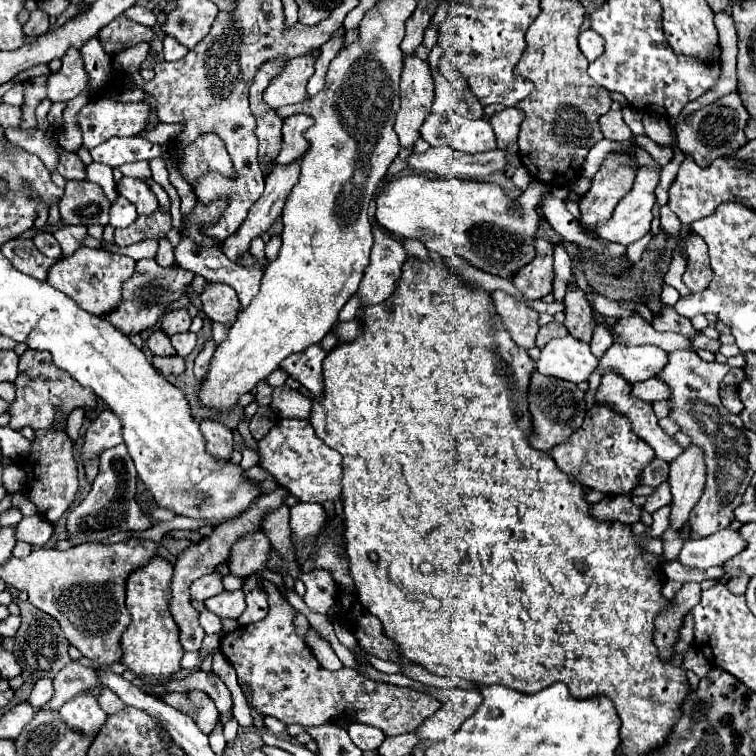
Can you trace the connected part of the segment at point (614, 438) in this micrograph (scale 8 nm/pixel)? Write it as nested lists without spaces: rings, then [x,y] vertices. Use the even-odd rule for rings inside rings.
[[[593,404],[583,426],[567,442],[555,446],[551,458],[563,472],[575,474],[591,490],[629,496],[639,486],[641,472],[655,458],[655,452],[651,452],[651,446],[647,446],[645,440],[639,440],[639,436],[633,434],[627,416],[615,412],[607,404]]]

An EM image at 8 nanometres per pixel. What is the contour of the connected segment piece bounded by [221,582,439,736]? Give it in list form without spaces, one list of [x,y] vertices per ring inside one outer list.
[[[263,582],[263,590],[269,602],[267,616],[225,634],[221,638],[221,652],[233,664],[239,684],[245,684],[251,691],[253,706],[264,716],[275,716],[283,724],[301,724],[309,728],[327,724],[353,708],[359,722],[383,730],[385,736],[399,736],[417,730],[439,710],[439,700],[423,692],[381,684],[349,668],[339,672],[325,670],[311,654],[309,646],[295,634],[295,610],[291,604],[283,600],[271,582]]]

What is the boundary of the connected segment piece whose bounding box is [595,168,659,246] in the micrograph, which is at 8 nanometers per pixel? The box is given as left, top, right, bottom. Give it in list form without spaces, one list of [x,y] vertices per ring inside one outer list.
[[[641,168],[641,172],[637,172],[631,192],[615,206],[611,220],[599,222],[595,226],[597,236],[623,246],[629,246],[635,240],[643,238],[649,232],[649,224],[653,220],[651,208],[655,204],[657,182],[659,170]]]

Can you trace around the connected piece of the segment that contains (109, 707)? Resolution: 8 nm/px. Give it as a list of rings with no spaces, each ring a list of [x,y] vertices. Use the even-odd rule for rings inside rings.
[[[99,688],[99,690],[101,690],[101,692],[99,692],[97,700],[99,700],[99,706],[101,706],[101,710],[103,710],[105,714],[113,714],[115,710],[125,708],[125,704],[123,704],[109,688]]]

